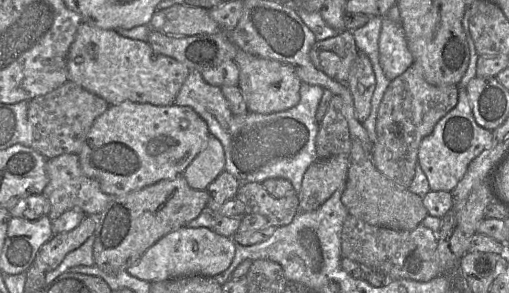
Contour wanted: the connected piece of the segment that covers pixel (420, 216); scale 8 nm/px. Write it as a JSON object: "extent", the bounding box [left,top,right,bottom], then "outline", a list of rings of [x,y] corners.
{"extent":[341,140,428,231],"outline":[[[352,140],[348,176],[341,201],[349,215],[370,225],[400,231],[415,229],[428,215],[421,197],[398,186],[376,169],[369,149],[365,149],[359,140]]]}

